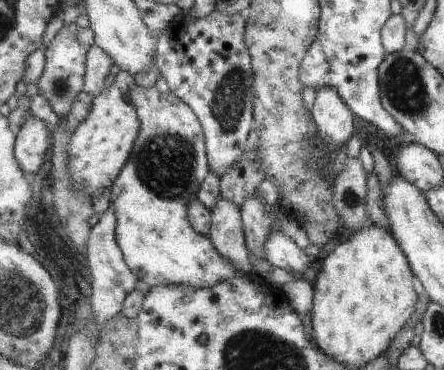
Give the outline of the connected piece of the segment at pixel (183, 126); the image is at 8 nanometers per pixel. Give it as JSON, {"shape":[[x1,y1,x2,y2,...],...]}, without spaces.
{"shape":[[136,86,131,92,131,101,136,106,136,112,143,125,131,157,128,158,127,165,120,172,110,192,110,202,116,208,117,243,130,270,150,288,176,285,190,286,196,290,208,289,220,282,227,282,230,278,242,276,242,272,236,270,236,266,232,266,232,263,216,250,209,236,198,234,192,228,189,218,188,206,192,204,192,200,196,200,200,188,207,181,208,173,211,172,207,136,204,134,199,115,171,89,159,92,155,86,151,89]]}

